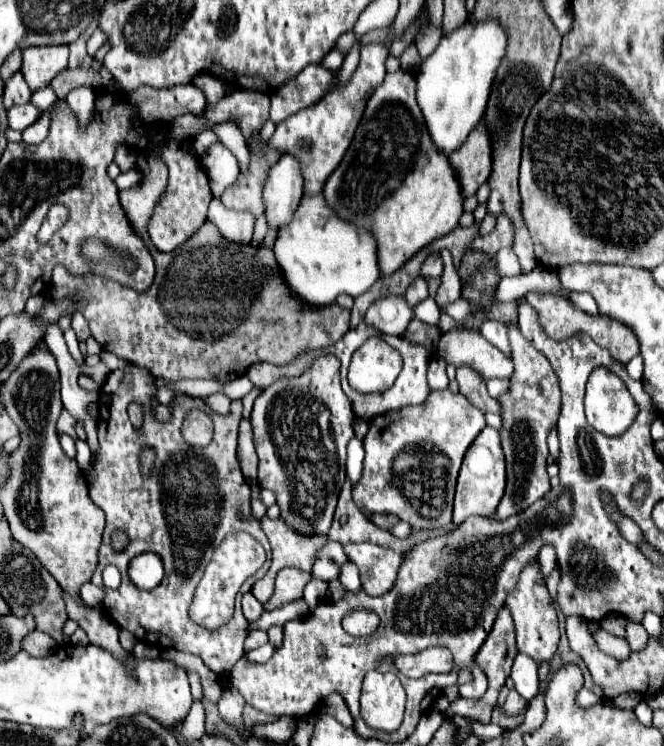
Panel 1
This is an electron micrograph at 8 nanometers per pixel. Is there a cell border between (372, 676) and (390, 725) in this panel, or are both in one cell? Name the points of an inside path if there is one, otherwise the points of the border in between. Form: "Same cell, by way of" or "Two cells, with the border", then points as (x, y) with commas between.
Same cell, by way of (382, 698)

